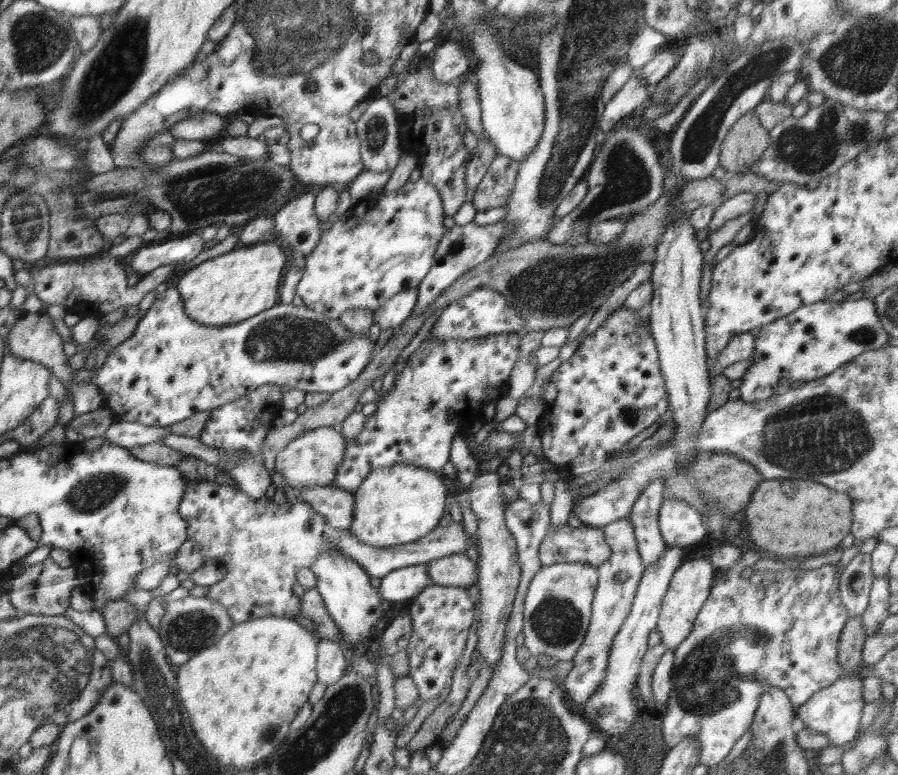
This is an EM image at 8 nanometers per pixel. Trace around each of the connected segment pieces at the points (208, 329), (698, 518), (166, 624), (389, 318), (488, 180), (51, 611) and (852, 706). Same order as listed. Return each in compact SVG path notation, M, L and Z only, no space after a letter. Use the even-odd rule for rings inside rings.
M167 287L164 292L157 293L152 306L146 310L130 338L110 350L98 371L81 367L74 371L74 378L80 382L90 382L101 391L104 396L103 406L112 410L116 422L168 427L198 412L213 411L224 404L240 400L263 384L274 383L305 393L336 392L356 380L370 362L372 350L378 350L376 348L376 340L369 338L368 334L352 333L339 319L330 319L304 303L294 306L292 303L277 302L259 315L242 322L206 326L194 322L184 312L178 289Z
M665 498L658 523L666 545L686 547L707 537L704 516L684 500Z
M190 595L182 600L168 600L168 606L162 620L160 620L157 632L161 638L168 661L177 669L203 648L217 643L233 626L234 622L228 616L226 608L208 601L205 597L194 598Z
M402 289L373 312L373 323L380 328L397 328L412 315L418 302L418 289Z
M498 155L492 161L480 184L469 197L477 212L491 208L499 212L506 206L508 195L512 193L512 187L516 183L518 169L519 162L508 156Z
M50 557L44 562L28 565L11 579L9 586L9 602L22 613L56 616L70 608L72 588L76 585L85 586L89 579L87 569L73 565L63 568Z
M863 674L856 677L856 675L848 675L848 677L840 677L834 684L829 687L823 688L811 696L802 706L799 706L795 710L795 718L801 720L799 727L808 728L810 732L820 733L827 736L830 744L832 745L844 745L860 734L860 718L862 718L862 710L864 710L864 683L862 683Z

